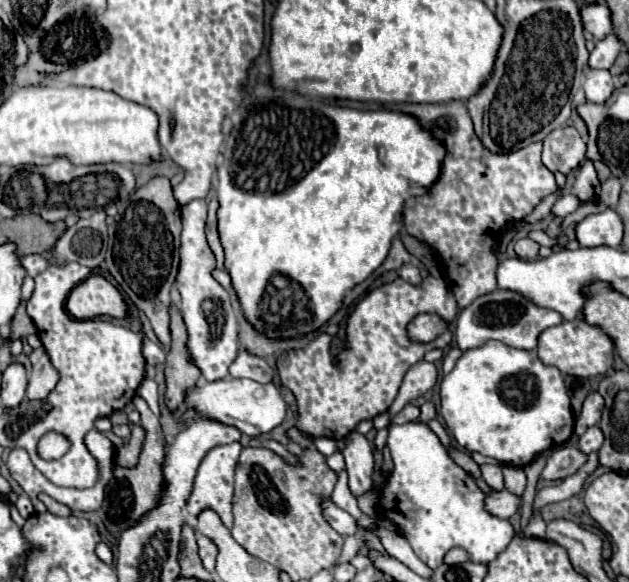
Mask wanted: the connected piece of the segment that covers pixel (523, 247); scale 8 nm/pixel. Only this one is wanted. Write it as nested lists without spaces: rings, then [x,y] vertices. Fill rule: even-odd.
[[[520,238],[520,240],[516,240],[516,244],[514,244],[514,252],[518,254],[518,258],[522,258],[522,260],[536,260],[538,258],[538,244],[536,242],[532,242],[530,238]]]

